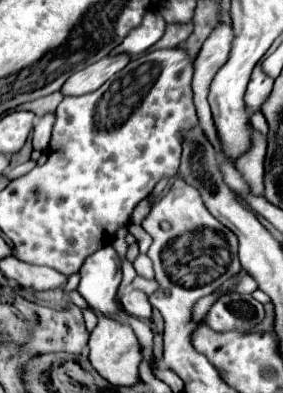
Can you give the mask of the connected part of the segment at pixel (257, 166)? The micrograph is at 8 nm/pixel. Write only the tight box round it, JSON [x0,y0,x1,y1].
[238,131,266,195]

